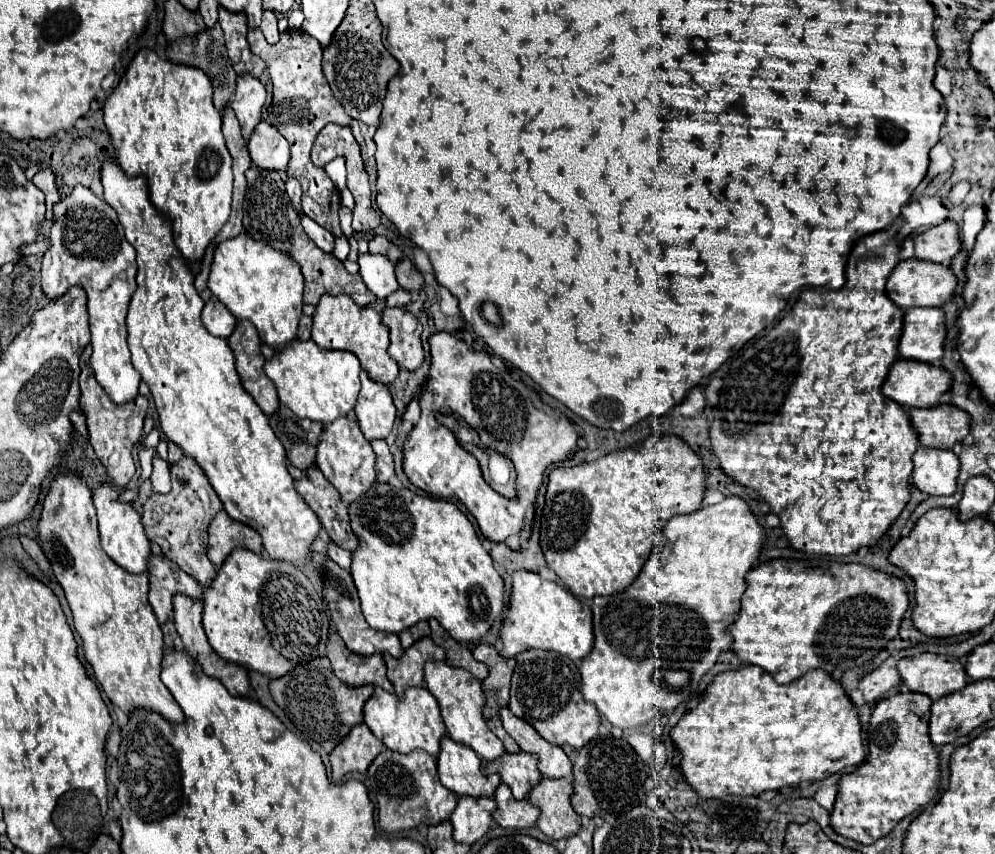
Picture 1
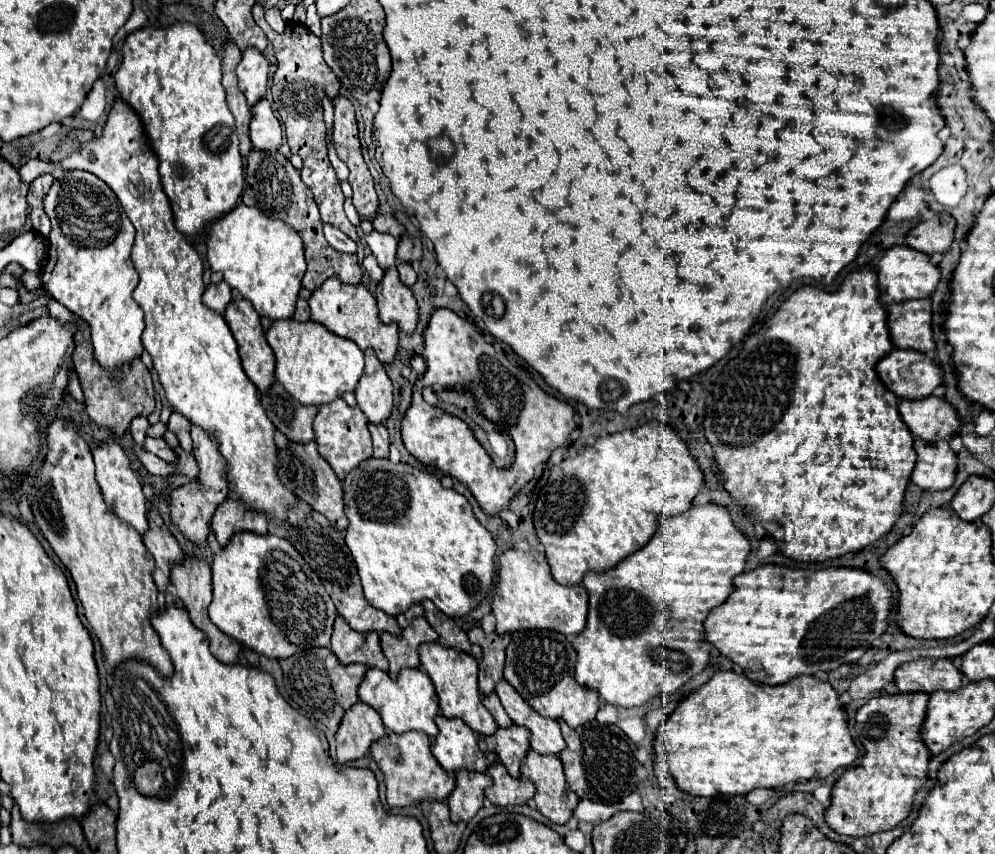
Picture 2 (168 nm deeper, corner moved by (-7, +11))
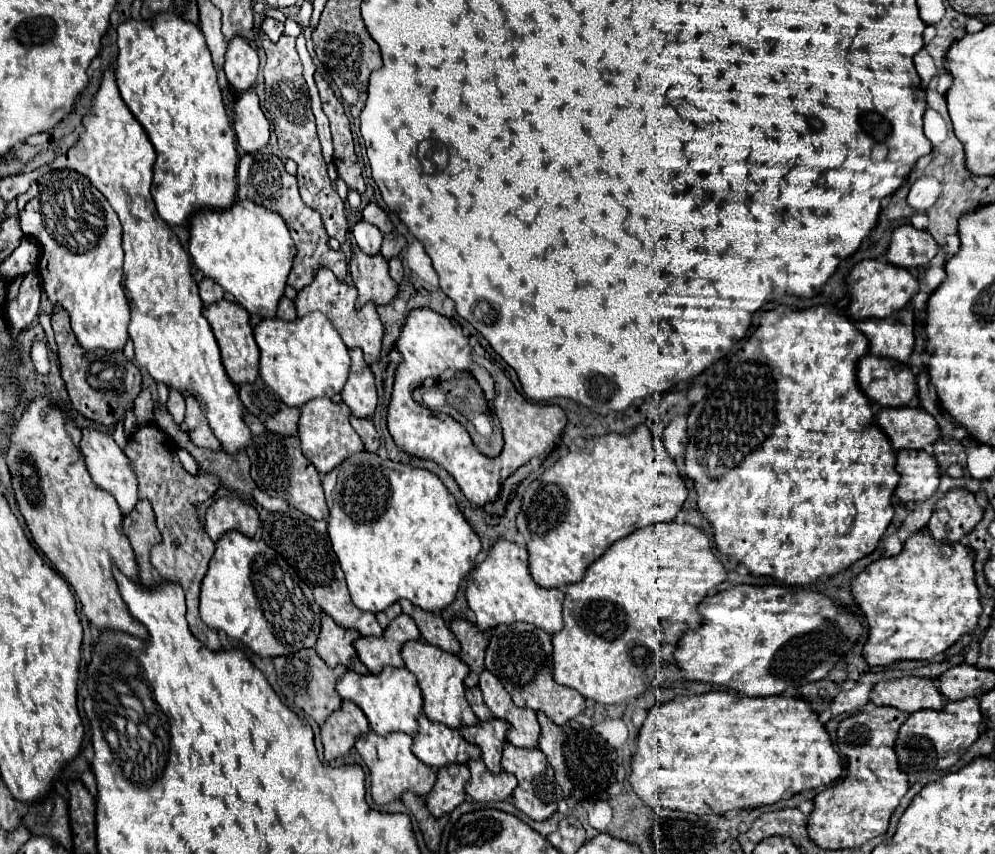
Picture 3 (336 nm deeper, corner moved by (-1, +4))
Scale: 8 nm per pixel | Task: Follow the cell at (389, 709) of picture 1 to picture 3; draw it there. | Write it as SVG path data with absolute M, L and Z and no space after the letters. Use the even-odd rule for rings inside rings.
M382 667L378 675L358 675L354 671L346 671L338 681L336 681L336 691L342 699L354 701L366 715L370 729L376 731L378 735L388 735L392 731L404 731L408 735L414 735L418 731L416 717L422 711L422 695L420 687L414 679L414 675L404 669L404 667Z

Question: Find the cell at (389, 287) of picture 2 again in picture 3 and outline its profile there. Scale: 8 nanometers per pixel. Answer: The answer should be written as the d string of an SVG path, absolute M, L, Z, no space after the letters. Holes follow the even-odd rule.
M352 245L348 271L358 289L358 299L356 299L356 303L360 303L358 307L366 305L366 301L384 305L396 297L398 285L388 275L388 261L382 257L382 253L366 255L360 251L360 247Z

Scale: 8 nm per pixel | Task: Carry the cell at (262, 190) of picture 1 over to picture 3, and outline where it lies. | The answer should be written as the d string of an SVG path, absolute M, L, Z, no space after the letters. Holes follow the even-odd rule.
M266 151L242 155L238 161L238 199L252 199L252 201L264 205L266 209L276 211L284 217L288 231L292 235L292 241L296 245L294 265L288 275L288 285L292 285L296 291L300 291L302 287L306 287L312 281L312 275L316 273L318 267L328 267L340 281L346 277L346 273L348 273L346 255L342 251L334 251L328 247L330 237L322 225L320 215L302 201L302 197L298 193L296 177L286 173L280 157L266 153Z

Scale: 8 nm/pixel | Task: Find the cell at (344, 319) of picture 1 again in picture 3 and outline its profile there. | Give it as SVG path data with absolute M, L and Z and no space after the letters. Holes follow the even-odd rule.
M318 267L314 279L310 285L306 285L304 289L298 291L296 299L294 299L294 305L296 305L296 315L298 317L304 317L312 311L320 311L324 313L332 325L338 329L342 341L346 343L348 349L352 347L360 347L362 353L364 353L364 361L370 365L370 363L376 363L378 357L380 357L380 347L382 347L382 333L384 333L384 327L382 327L382 321L378 319L378 313L376 313L376 305L374 303L366 303L364 307L356 307L356 287L344 283L344 281L338 281L334 273L330 273L330 269L326 267Z

